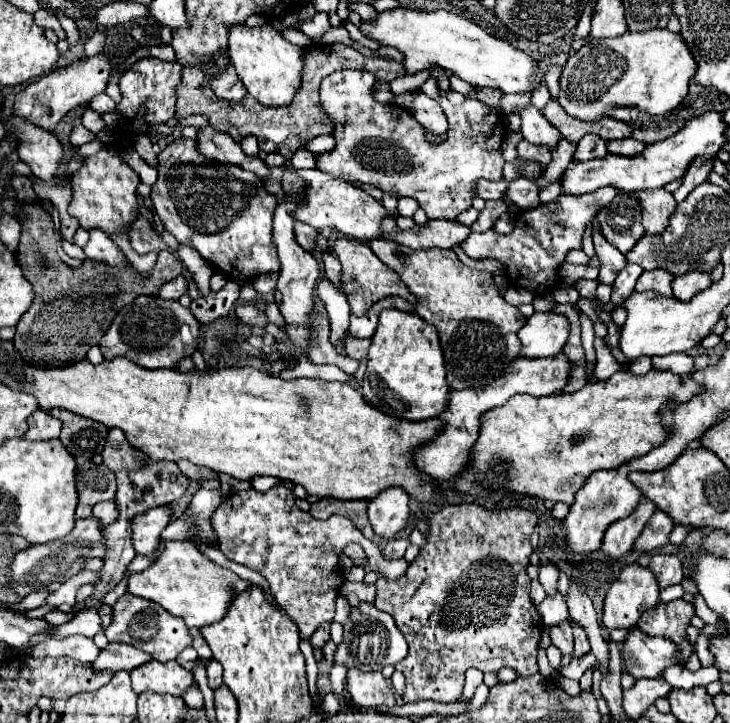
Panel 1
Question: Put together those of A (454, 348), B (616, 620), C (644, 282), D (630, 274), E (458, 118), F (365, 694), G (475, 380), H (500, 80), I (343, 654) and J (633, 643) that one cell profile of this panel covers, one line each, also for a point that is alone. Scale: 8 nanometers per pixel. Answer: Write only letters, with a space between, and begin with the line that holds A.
A G
B
C
D
E
F
H
I
J

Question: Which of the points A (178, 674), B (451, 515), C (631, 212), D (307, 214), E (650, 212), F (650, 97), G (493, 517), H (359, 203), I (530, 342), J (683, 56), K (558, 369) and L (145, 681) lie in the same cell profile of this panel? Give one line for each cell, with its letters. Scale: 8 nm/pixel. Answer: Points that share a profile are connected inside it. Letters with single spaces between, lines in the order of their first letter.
A L
B G
C
D H
E
F J
I
K

